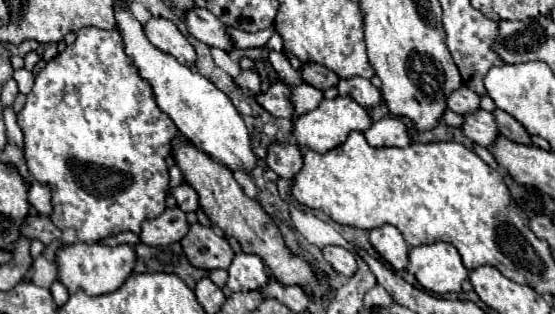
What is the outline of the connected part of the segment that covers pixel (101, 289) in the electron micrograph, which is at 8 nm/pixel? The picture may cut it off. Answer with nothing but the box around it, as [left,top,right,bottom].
[56,243,136,295]

